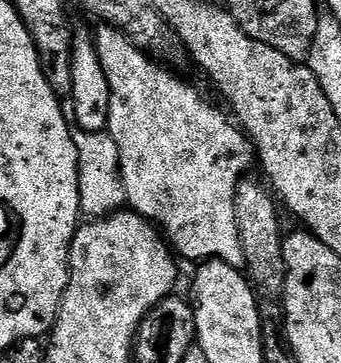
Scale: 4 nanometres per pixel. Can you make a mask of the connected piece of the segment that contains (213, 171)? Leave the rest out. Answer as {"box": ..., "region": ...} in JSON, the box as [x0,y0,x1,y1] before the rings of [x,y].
{"box":[92,23,256,269],"region":[[[107,23],[98,26],[92,36],[110,88],[108,132],[120,155],[126,205],[146,221],[154,222],[179,258],[187,257],[193,263],[223,261],[233,269],[242,269],[246,260],[236,223],[236,193],[239,183],[249,174],[246,172],[250,164],[256,161],[250,138],[208,98],[181,81],[174,74],[177,72],[138,49],[121,30]]]}

